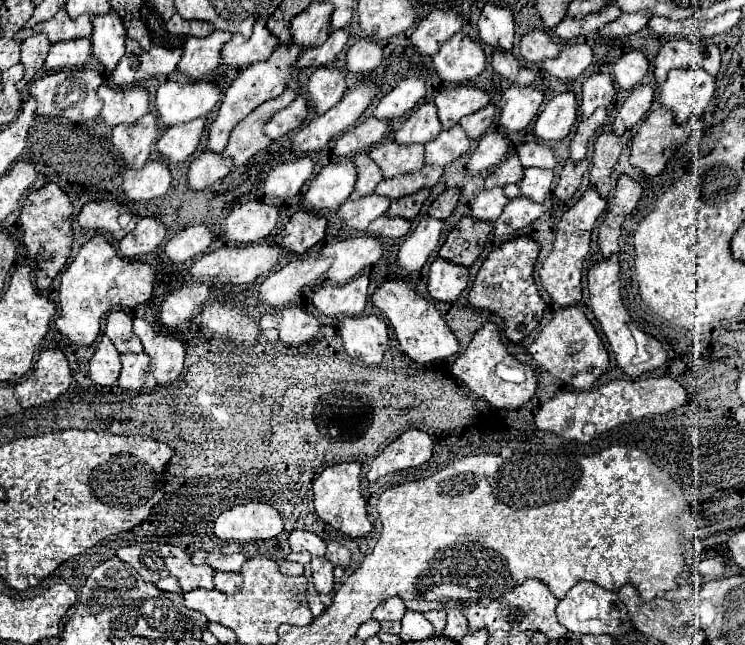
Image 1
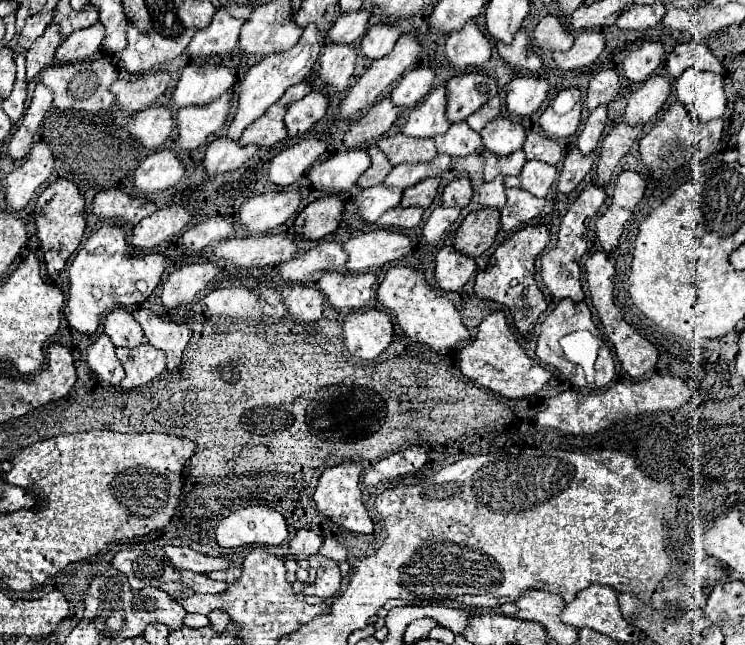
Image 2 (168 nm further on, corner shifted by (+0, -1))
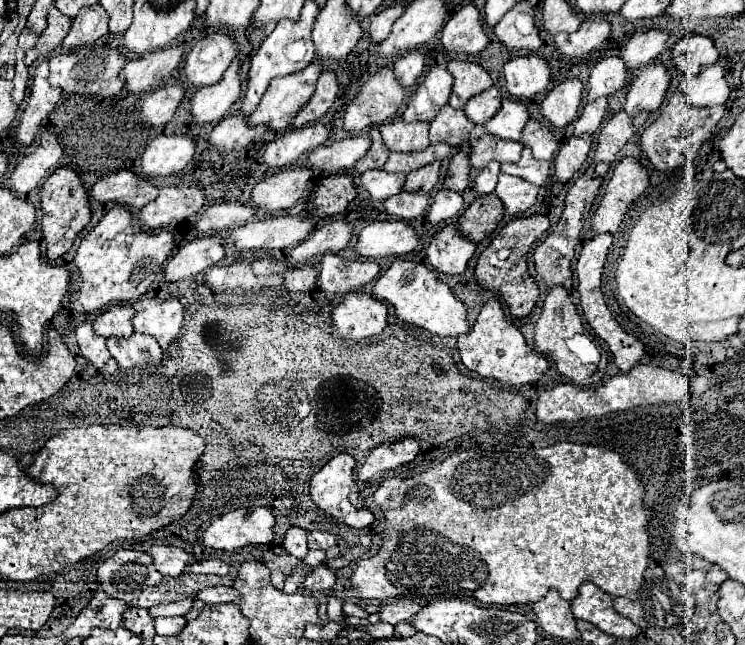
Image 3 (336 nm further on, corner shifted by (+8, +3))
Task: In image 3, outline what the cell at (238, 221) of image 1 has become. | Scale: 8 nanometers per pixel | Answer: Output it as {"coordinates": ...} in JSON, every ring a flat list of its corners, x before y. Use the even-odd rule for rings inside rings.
{"coordinates":[[286,167,272,177,258,183,252,191,252,205,266,209,268,215,292,207,306,185,312,181,314,171,310,167]]}

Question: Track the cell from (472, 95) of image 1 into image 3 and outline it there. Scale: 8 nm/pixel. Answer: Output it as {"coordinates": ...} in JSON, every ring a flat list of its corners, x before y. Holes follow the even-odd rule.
{"coordinates":[[450,61,448,71,452,71,454,87,450,95,450,105,462,109,470,97,480,95,482,91,492,87,492,79,488,71,470,61]]}

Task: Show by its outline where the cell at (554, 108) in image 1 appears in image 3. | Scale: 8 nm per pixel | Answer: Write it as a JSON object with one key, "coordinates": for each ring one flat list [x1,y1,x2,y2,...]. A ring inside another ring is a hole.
{"coordinates":[[566,79,564,83,556,85,540,103,542,117,554,127,566,127,578,115,582,89,584,85,580,79]]}

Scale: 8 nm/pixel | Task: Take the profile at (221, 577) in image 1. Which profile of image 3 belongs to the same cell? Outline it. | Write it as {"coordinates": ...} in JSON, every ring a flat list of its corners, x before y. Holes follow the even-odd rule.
{"coordinates":[[206,559,206,561,192,563,188,569,190,569,190,573,212,573,212,575,228,575,230,573,230,567,218,559]]}

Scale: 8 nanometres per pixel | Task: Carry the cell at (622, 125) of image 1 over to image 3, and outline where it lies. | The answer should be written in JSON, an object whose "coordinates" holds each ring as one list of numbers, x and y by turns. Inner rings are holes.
{"coordinates":[[650,63,634,77,628,93,624,111,636,117,640,111,658,111,670,85,670,71,662,63]]}

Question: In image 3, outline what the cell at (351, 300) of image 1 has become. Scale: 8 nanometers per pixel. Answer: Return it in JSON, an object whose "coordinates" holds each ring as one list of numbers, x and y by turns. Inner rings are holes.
{"coordinates":[[326,253,322,259,320,287,326,293,344,295,370,283,380,273,380,265,374,261,346,259,334,253]]}

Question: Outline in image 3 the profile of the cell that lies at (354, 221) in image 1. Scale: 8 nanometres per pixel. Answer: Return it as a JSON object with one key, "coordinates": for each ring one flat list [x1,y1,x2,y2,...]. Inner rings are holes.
{"coordinates":[[368,169,360,177,362,187,370,193,374,201,386,201,388,197,404,189,404,173,386,173,384,169]]}

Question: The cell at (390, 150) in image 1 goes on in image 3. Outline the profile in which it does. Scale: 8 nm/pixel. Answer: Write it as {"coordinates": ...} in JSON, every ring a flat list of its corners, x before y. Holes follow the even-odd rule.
{"coordinates":[[396,119,380,125,380,135,390,151,422,151,430,145,428,127,430,123,406,123,402,119]]}

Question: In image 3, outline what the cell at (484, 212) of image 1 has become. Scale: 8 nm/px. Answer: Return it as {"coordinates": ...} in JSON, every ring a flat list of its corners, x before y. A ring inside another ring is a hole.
{"coordinates":[[492,161,488,167,484,167,478,175,476,175,476,191,478,193,492,193,494,187,496,187,496,181,498,181,498,175,500,175,500,163,498,161]]}

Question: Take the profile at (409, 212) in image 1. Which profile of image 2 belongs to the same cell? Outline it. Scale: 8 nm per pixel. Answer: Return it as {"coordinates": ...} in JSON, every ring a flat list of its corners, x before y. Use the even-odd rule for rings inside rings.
{"coordinates":[[440,177,424,179,424,181,408,187,408,191,404,191,404,195,402,195,400,207,422,207,422,209,426,209,436,195,438,183,440,183]]}

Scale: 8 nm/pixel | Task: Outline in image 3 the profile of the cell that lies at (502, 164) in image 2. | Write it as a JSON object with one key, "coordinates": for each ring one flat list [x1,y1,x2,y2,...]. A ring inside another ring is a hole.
{"coordinates":[[476,125,468,137,468,143,472,147,472,167,484,169,490,161,508,161,516,163,520,159,522,143,520,141,506,141,500,137,494,137,486,131,484,125]]}

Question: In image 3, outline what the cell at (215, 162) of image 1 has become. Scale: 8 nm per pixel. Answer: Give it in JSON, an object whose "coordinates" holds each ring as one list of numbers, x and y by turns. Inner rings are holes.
{"coordinates":[[240,111,228,115,226,119,222,119,212,131,210,131,210,143,218,149,218,151,240,151,244,149,250,141,258,139,262,133,268,131,268,125,256,125,250,127,248,125,248,117]]}

